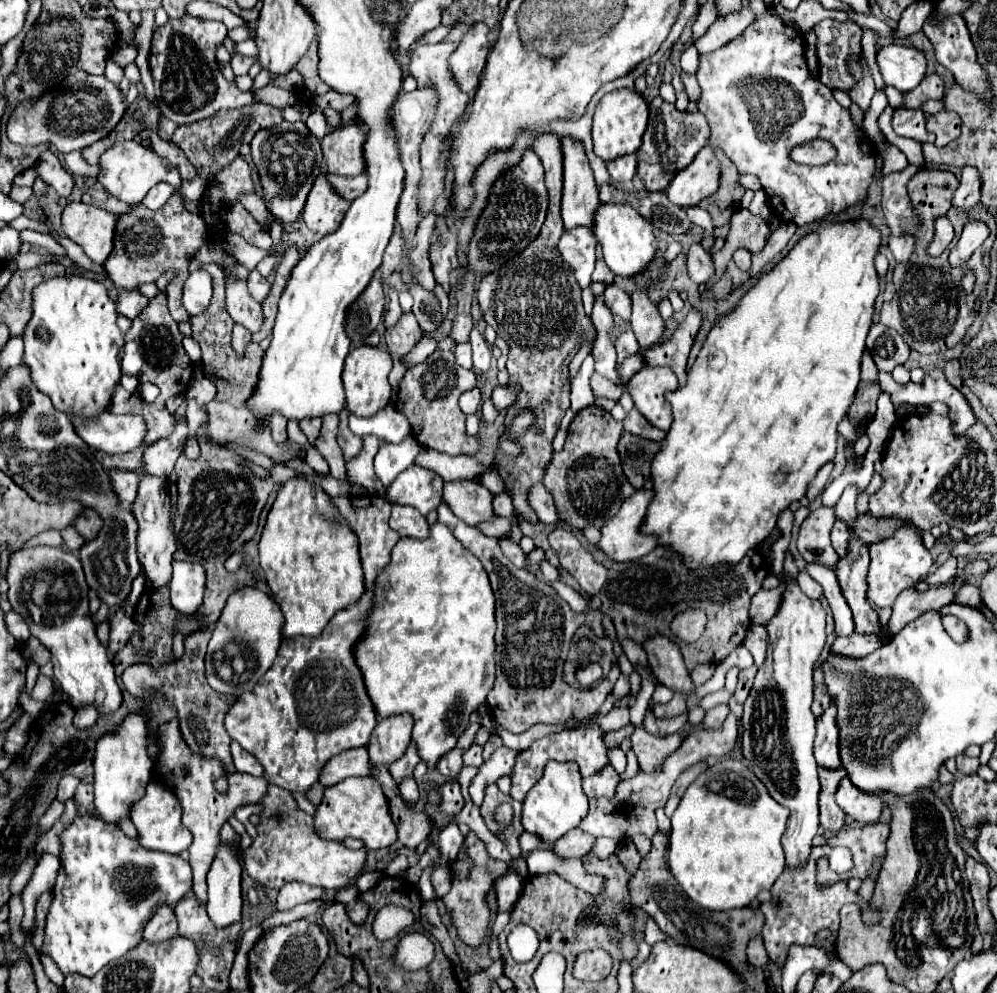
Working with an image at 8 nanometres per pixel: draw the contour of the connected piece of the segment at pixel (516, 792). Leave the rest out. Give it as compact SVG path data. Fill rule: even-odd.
M595 721L587 723L585 727L577 727L577 729L569 730L564 729L560 733L553 733L553 735L541 737L529 749L525 749L525 751L521 751L517 755L517 761L515 761L515 767L513 767L513 773L511 773L511 791L509 791L509 795L513 799L517 799L517 801L523 801L525 795L529 793L529 789L541 779L543 767L545 767L545 763L549 759L558 762L575 762L579 765L581 775L585 777L585 771L595 771L597 767L601 771L601 769L605 769L609 765L607 751L609 751L609 745L605 743L605 731ZM603 757L605 757L605 767L601 767L601 759ZM589 767L593 767L593 769L589 769Z

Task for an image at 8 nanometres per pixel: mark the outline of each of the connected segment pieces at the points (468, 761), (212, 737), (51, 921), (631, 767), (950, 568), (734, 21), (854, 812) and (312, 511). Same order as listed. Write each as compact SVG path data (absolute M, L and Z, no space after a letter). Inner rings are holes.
M473 745L473 747L463 755L465 765L475 765L475 767L479 767L479 765L483 763L481 753L483 753L483 747L481 747L481 745Z
M209 623L207 627L201 627L201 629L193 631L185 639L185 655L177 663L165 663L157 669L147 665L147 663L137 663L137 665L125 669L123 683L125 683L125 687L131 695L141 697L145 701L151 699L151 693L147 689L159 689L165 695L165 699L173 707L177 707L181 733L183 733L183 739L187 741L187 745L195 753L201 753L205 757L215 757L215 759L223 761L225 767L229 769L229 775L231 775L231 773L235 773L231 751L229 751L231 737L227 735L227 731L223 727L223 717L225 717L225 707L233 705L235 697L225 697L225 695L213 691L209 687L207 679L205 679L205 665L203 665L207 643L209 643L213 627L215 627L215 623Z
M77 817L69 829L61 835L61 869L53 887L53 903L49 907L43 953L49 955L63 975L79 973L93 977L109 961L125 955L137 947L147 921L161 905L173 907L179 899L191 893L191 867L179 855L143 849L137 841L127 837L117 825L109 825L95 817Z
M632 750L626 753L627 765L625 771L620 775L621 780L634 777L639 769L638 761Z
M949 559L945 561L933 575L929 575L925 581L929 587L939 587L939 585L945 585L949 583L953 577L955 577L955 569L957 569L957 559Z
M745 7L743 11L739 11L739 13L735 13L735 15L729 15L727 19L719 19L719 21L715 21L715 23L713 23L713 25L709 27L709 31L707 31L707 33L705 33L705 35L703 35L703 37L701 37L699 41L695 41L695 47L697 47L697 51L699 51L699 53L709 53L709 51L715 51L715 49L719 49L719 47L721 47L723 43L727 43L729 39L735 39L735 37L739 37L739 35L741 35L741 33L745 31L745 27L753 23L753 20L754 20L754 13L753 13L753 19L751 19L751 9L747 9L747 7Z
M849 777L839 783L835 799L837 805L845 811L845 815L853 817L857 823L875 823L883 809L879 797L865 797L865 793L857 793Z
M299 475L279 487L277 499L259 539L259 561L275 601L285 613L285 625L281 629L283 635L315 637L339 609L351 605L363 595L363 569L359 563L357 535L353 535L353 529L337 517L337 509L321 485L313 485Z

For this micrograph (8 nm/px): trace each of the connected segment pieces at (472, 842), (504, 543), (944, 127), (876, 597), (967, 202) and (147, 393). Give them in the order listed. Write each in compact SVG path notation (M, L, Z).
M469 833L465 837L465 843L459 851L459 857L457 861L451 865L451 873L453 873L453 887L451 891L443 897L445 905L449 907L451 911L451 917L453 917L453 923L457 927L457 933L459 937L471 945L471 947L479 947L483 937L487 935L487 923L489 923L489 907L487 907L487 901L485 901L485 895L487 891L493 887L493 879L499 877L501 873L507 871L507 863L503 861L497 861L497 859L491 859L487 849L485 849L485 843L481 839L477 839L475 833Z
M501 539L499 545L501 545L501 551L505 553L505 557L507 557L511 563L515 563L517 567L525 567L527 557L523 555L523 551L519 549L517 543L513 543L511 539Z
M941 111L927 119L927 131L937 135L937 145L949 145L961 133L961 119L953 111Z
M905 523L893 537L869 545L869 553L871 565L867 573L867 599L877 607L891 607L897 595L909 587L915 587L919 579L927 577L933 565L933 559L921 541L921 531L913 529L909 523Z
M961 169L961 179L959 179L959 187L953 193L951 205L957 209L971 209L973 205L979 203L979 195L981 195L981 177L977 175L975 169Z
M150 382L142 384L139 391L141 398L147 403L153 402L160 393L159 388Z

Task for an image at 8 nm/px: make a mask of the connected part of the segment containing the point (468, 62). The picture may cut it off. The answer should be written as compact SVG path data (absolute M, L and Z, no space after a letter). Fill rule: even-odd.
M475 23L465 33L457 51L451 55L451 71L459 87L467 93L477 89L481 71L487 61L487 53L491 47L491 35L485 23Z

